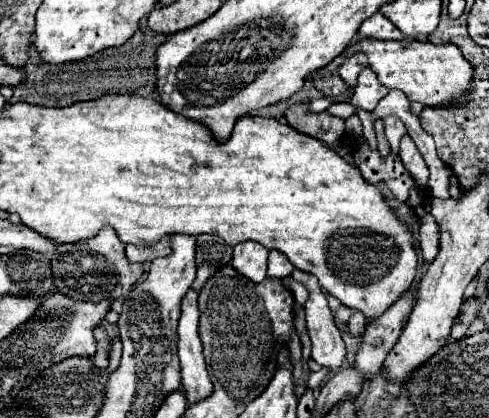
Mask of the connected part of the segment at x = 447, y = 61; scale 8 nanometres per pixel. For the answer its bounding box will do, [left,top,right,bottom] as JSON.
[324,38,472,106]

